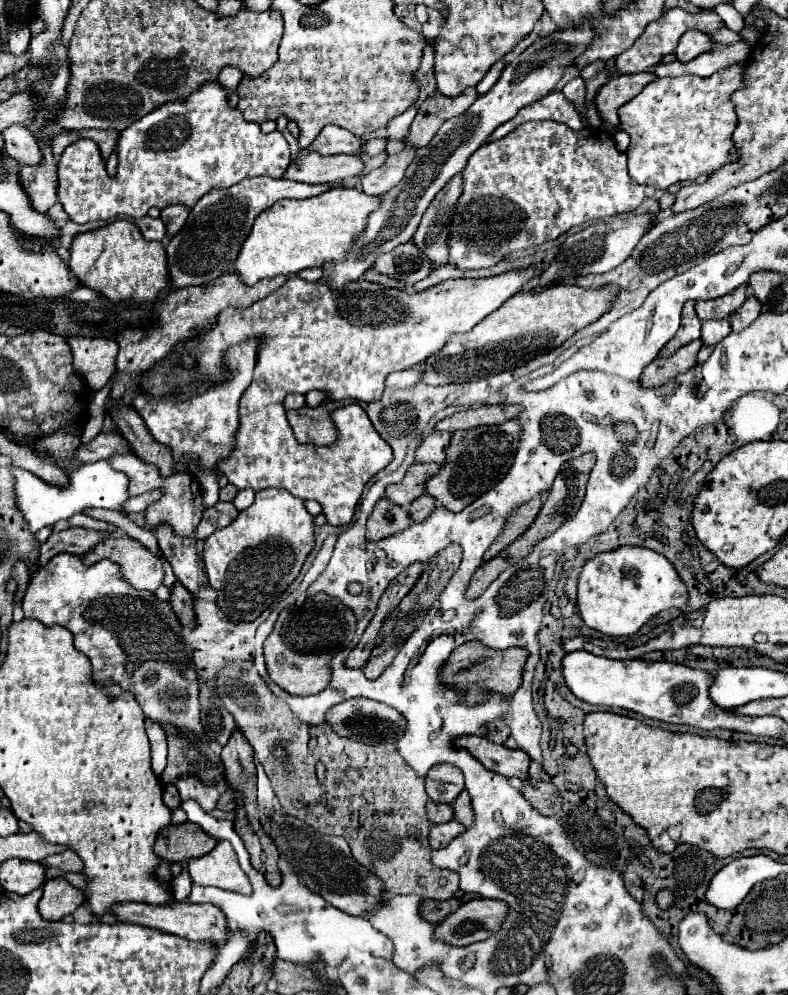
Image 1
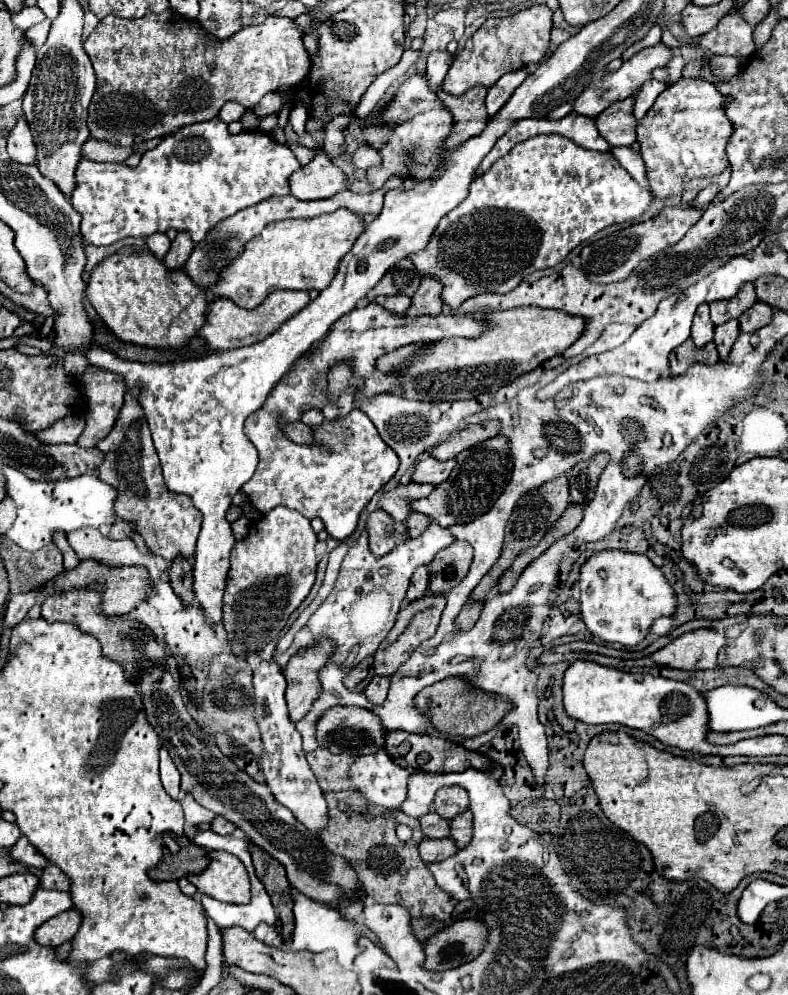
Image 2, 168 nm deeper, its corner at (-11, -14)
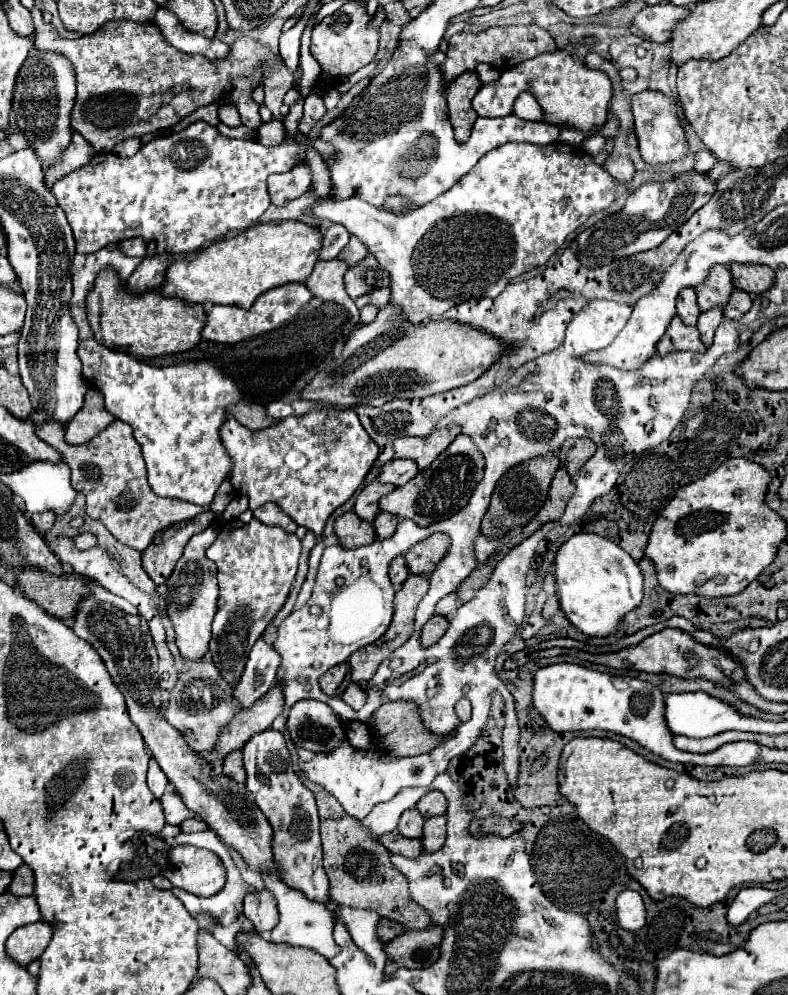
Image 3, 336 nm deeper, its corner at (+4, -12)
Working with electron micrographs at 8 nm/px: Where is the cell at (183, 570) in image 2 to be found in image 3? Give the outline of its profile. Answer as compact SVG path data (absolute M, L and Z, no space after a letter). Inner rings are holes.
M206 510L202 514L198 514L192 520L186 522L178 522L172 524L166 530L160 530L152 544L142 552L142 568L144 572L156 582L156 584L164 584L168 580L168 576L172 574L172 568L176 566L178 558L184 552L184 546L188 544L188 538L206 530L212 520L216 516Z

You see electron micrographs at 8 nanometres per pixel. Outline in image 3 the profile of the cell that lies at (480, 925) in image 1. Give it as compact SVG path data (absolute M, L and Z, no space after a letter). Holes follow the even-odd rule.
M428 926L426 930L408 930L386 944L386 968L384 974L392 976L398 968L428 968L440 958L442 932L440 926Z

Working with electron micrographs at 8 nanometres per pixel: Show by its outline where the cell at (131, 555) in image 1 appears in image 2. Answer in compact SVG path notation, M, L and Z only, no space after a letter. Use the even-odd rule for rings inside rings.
M83 560L75 570L61 572L55 578L55 588L71 590L71 588L93 588L103 592L103 612L105 614L127 614L135 610L141 602L151 594L151 582L147 582L147 570L143 566L99 566L99 562Z

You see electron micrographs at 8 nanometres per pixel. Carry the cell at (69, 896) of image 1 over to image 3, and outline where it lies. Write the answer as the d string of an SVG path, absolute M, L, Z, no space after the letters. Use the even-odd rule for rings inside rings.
M42 920L22 926L6 940L6 954L20 966L28 966L40 956L40 952L44 952L50 938L52 928L48 928Z

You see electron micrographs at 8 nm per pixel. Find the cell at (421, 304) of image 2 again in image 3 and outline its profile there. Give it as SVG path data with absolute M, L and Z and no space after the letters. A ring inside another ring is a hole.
M340 258L318 262L306 280L308 290L314 296L342 304L356 328L344 342L342 352L324 364L304 386L300 398L340 410L356 408L360 404L382 406L394 398L426 398L476 380L500 358L500 352L504 352L504 346L490 334L460 326L453 320L433 322L433 328L408 324L394 304L382 308L374 322L362 324L356 304L344 290L342 278L348 268L348 262Z

